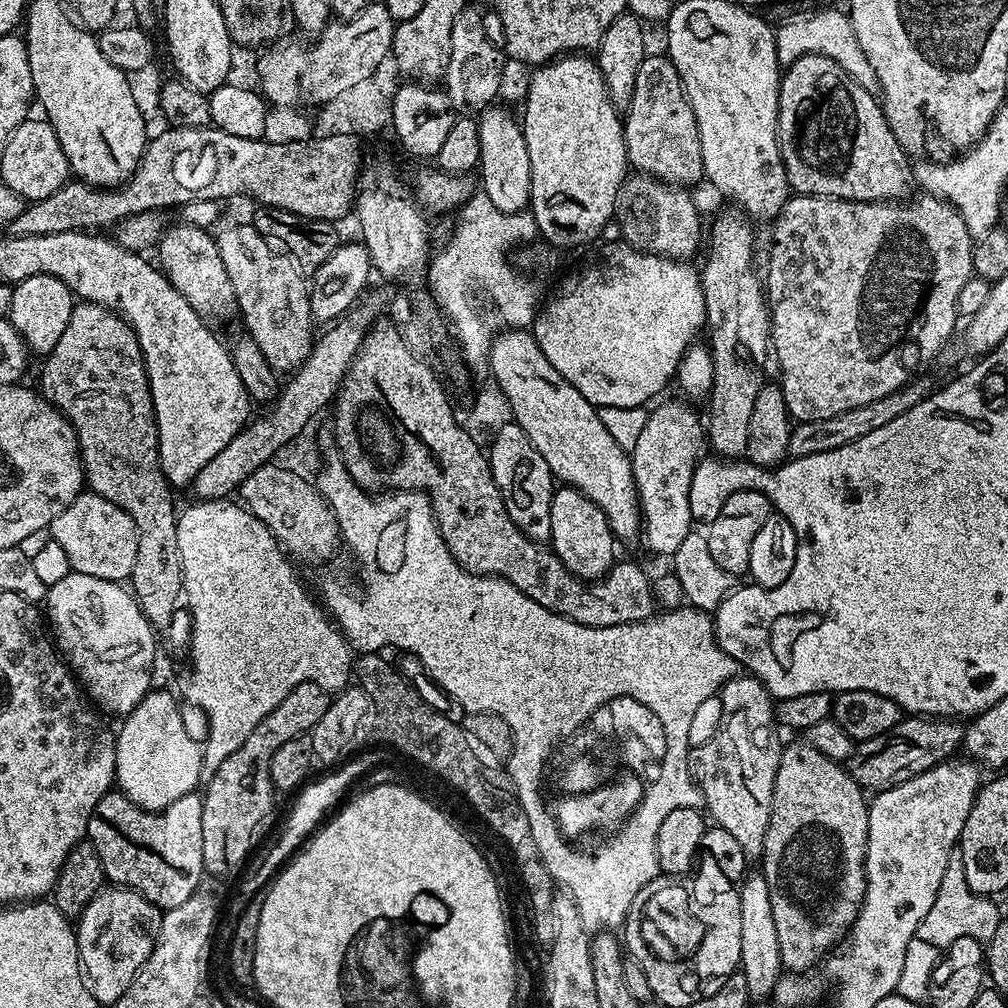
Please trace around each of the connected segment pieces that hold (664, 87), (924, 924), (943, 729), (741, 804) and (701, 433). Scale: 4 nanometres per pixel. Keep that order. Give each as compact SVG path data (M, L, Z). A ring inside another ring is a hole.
M645 55L622 123L628 162L637 173L677 186L692 186L688 184L705 179L698 122L678 70L667 55Z
M954 854L948 860L946 874L942 874L942 886L938 886L938 898L934 898L934 906L930 906L930 914L922 918L916 931L916 938L933 944L937 949L947 949L958 938L974 938L987 942L990 934L1002 919L1002 912L996 909L995 899L978 896L966 886L966 874L962 870L959 855Z
M909 715L886 734L859 741L848 755L846 769L861 788L875 794L885 792L934 766L953 759L964 742L965 725L956 718L929 718Z
M737 674L727 680L718 693L719 700L724 717L720 729L701 746L697 756L695 753L694 779L704 796L707 815L716 819L715 827L729 832L747 856L760 858L782 751L781 733L774 727L774 700L761 680L751 674Z
M683 399L668 400L665 404L657 403L649 411L646 426L642 426L642 434L638 434L638 442L630 450L632 458L632 473L636 483L636 493L640 496L640 514L642 517L642 541L652 552L660 556L672 558L678 546L685 541L694 521L690 514L690 478L696 469L696 463L702 459L700 447L705 447L706 432L702 420L696 417L696 412Z

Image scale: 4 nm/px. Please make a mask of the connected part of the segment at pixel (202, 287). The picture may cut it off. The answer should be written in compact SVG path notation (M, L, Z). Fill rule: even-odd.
M183 222L169 223L159 239L159 267L168 281L194 306L194 310L204 320L228 320L237 315L234 286L230 286L230 274L226 274L226 266L222 262L222 254L218 254L216 236L207 228L188 225Z

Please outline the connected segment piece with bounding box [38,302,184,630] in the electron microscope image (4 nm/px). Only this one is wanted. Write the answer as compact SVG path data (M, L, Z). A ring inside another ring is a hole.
M80 302L73 307L72 313L70 314L70 322L66 326L62 338L58 338L58 346L54 346L54 350L47 353L47 355L43 357L43 360L44 369L40 372L38 391L40 395L47 398L53 406L60 409L60 413L72 423L72 429L75 430L76 437L80 443L80 460L84 464L84 478L87 487L95 492L96 495L105 496L110 502L114 502L114 506L126 510L126 514L130 514L130 518L138 530L138 558L134 558L134 570L130 577L130 588L137 602L140 604L145 618L150 621L153 629L167 630L170 626L171 615L174 614L176 608L181 603L182 589L184 587L184 571L180 565L180 555L178 554L178 526L176 525L178 508L172 505L172 495L174 495L174 492L164 476L164 471L160 465L156 415L154 414L154 406L152 405L152 395L148 389L148 375L144 369L144 359L142 358L142 350L138 346L138 338L134 334L132 327L124 321L123 316L112 312L109 308L103 308L100 304Z

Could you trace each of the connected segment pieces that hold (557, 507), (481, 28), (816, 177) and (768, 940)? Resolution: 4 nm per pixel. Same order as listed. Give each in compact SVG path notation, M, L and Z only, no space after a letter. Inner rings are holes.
M560 486L553 491L550 502L550 534L550 547L556 557L585 582L600 580L611 570L617 559L618 540L612 534L606 514L577 488Z
M466 6L462 14L454 18L454 30L450 34L450 66L446 66L442 77L450 102L464 114L479 114L489 107L504 80L505 53L497 41L495 44L488 37L488 28L484 25L485 13L477 8Z
M803 56L783 69L776 129L793 193L896 202L913 191L913 165L894 138L879 99L830 58Z
M752 870L739 881L738 891L742 910L742 954L739 971L746 978L749 997L753 1001L763 1002L772 995L784 968L782 954L778 950L778 930L774 927L774 906L770 906L770 886L766 886L763 871Z

